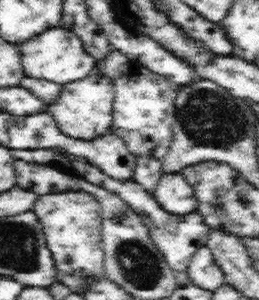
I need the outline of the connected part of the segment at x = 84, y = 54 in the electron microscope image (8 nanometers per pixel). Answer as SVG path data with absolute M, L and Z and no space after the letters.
M56 26L35 35L26 43L22 43L20 50L26 75L40 80L48 79L60 85L82 79L97 68L98 60L86 51L80 36L64 26Z

